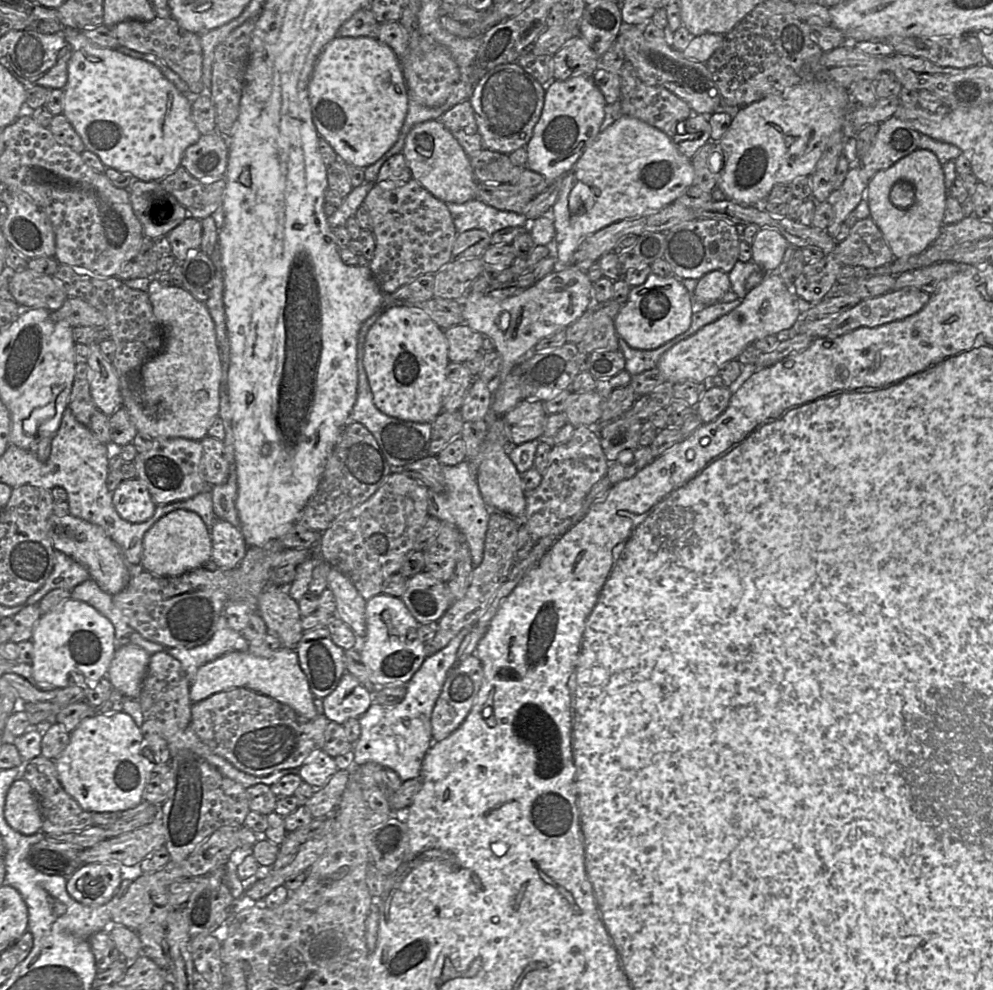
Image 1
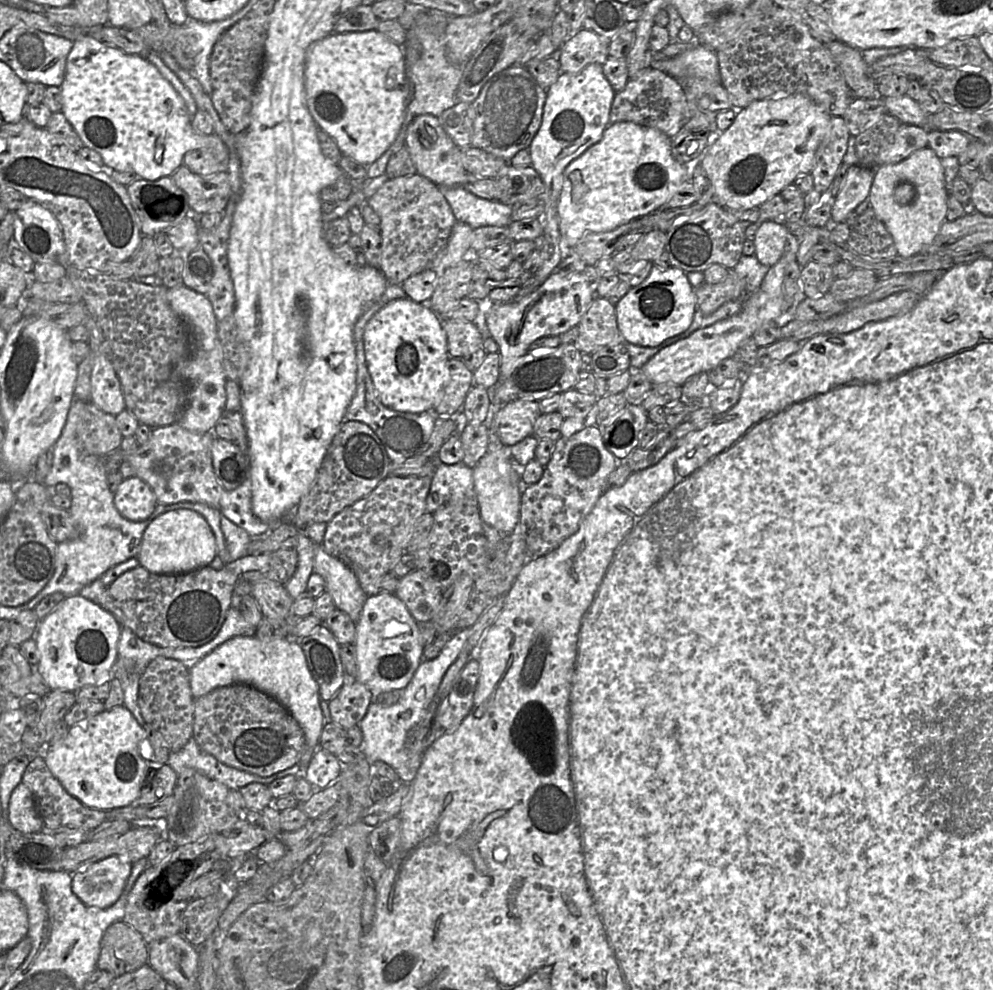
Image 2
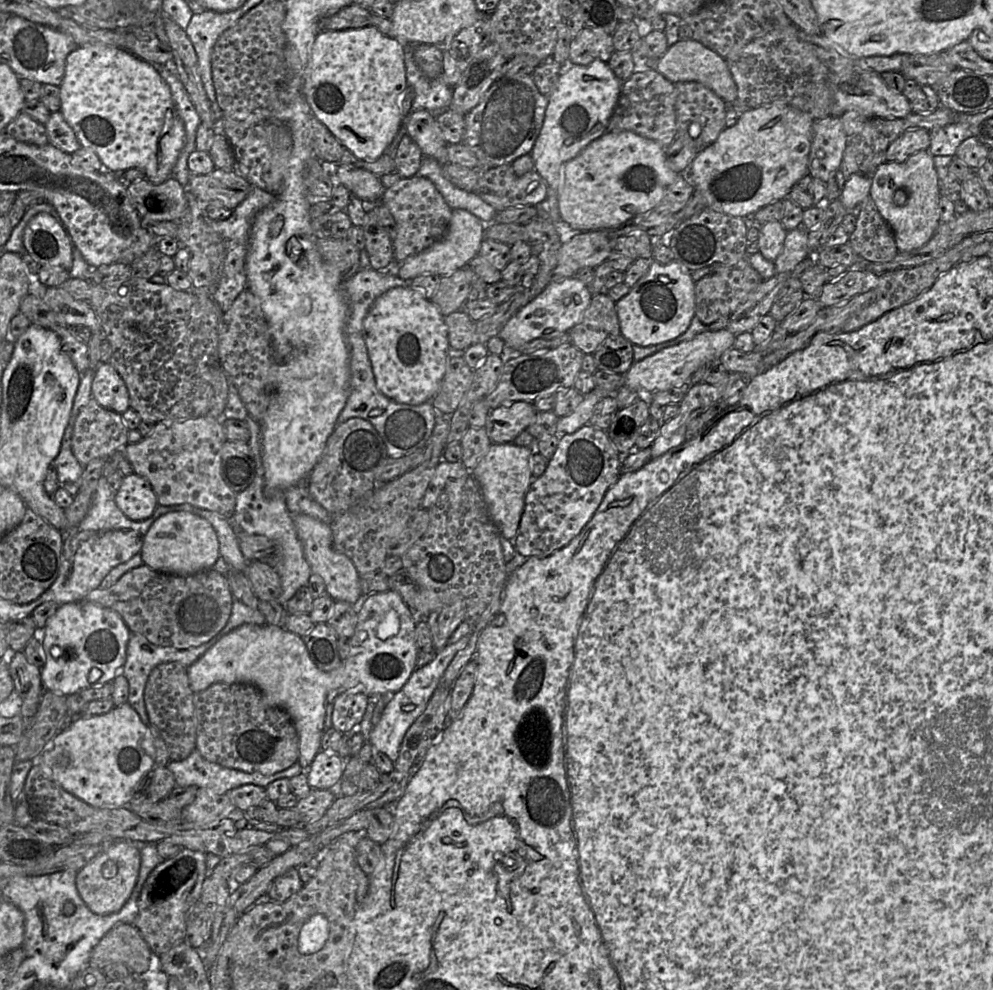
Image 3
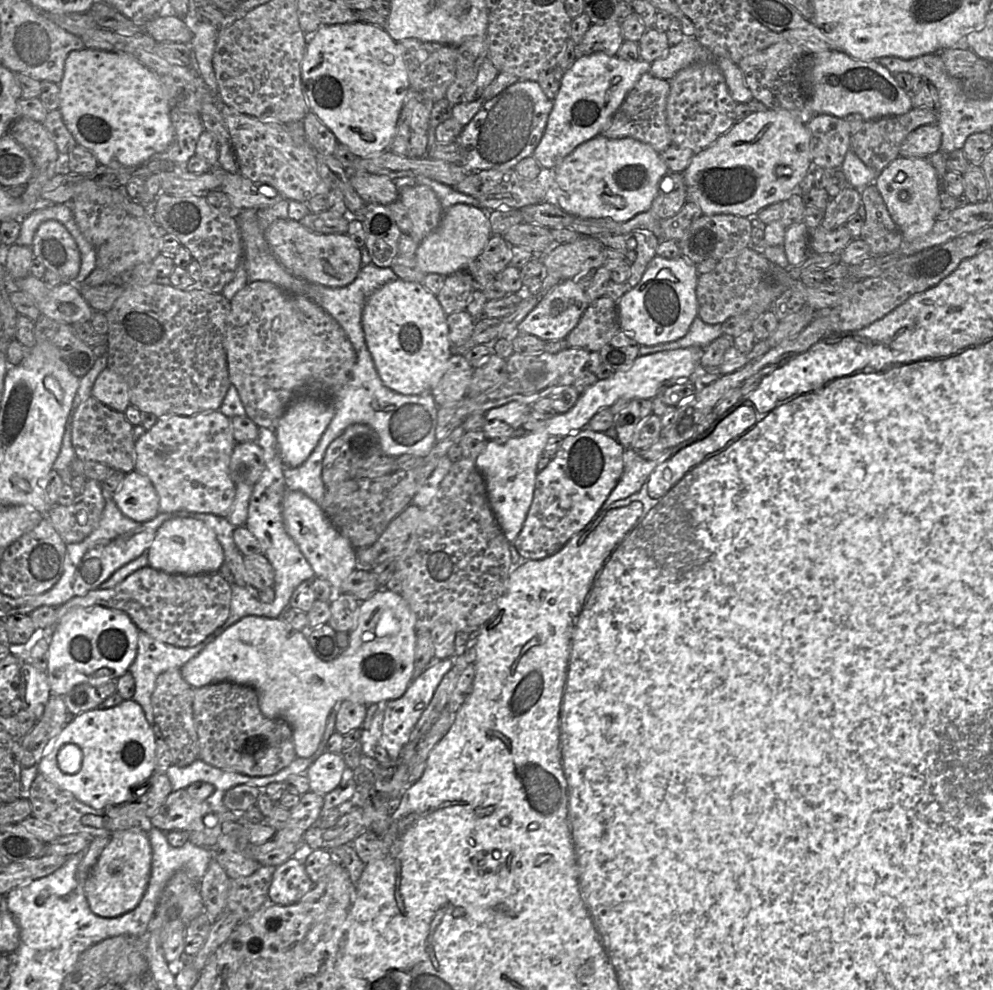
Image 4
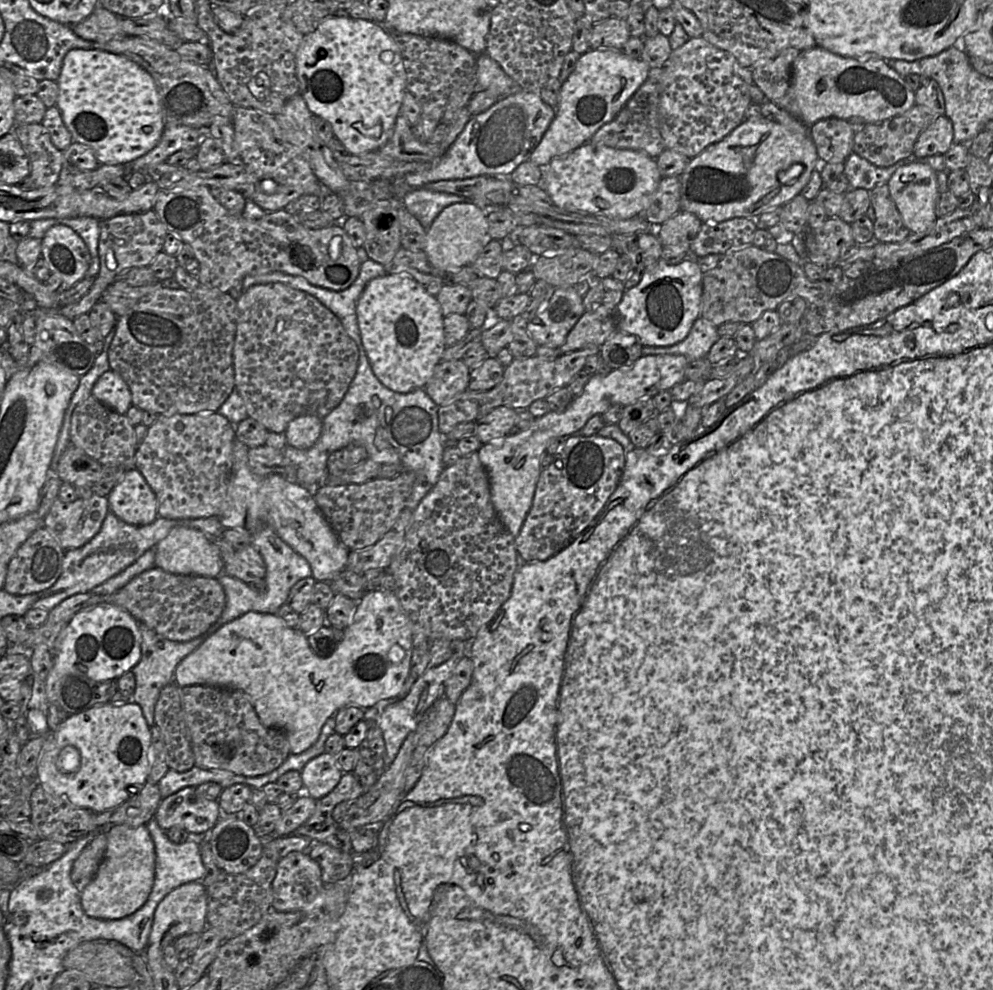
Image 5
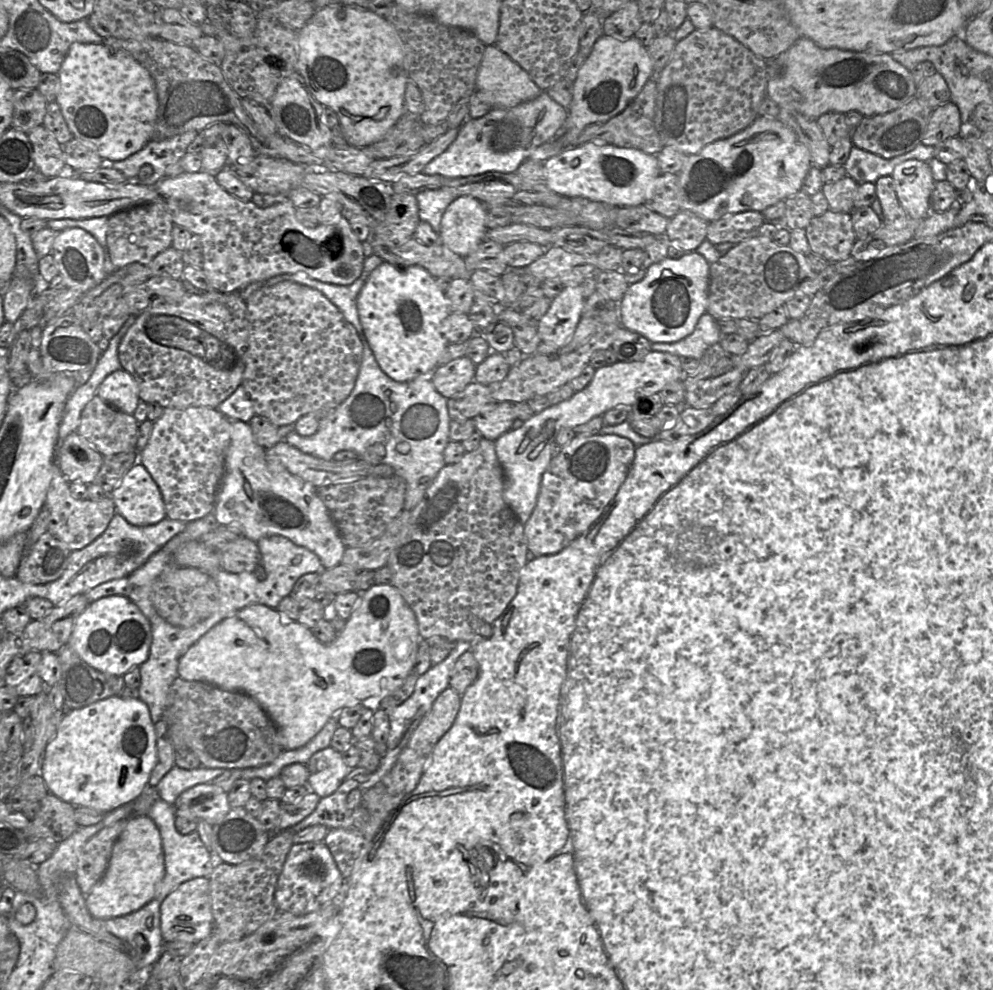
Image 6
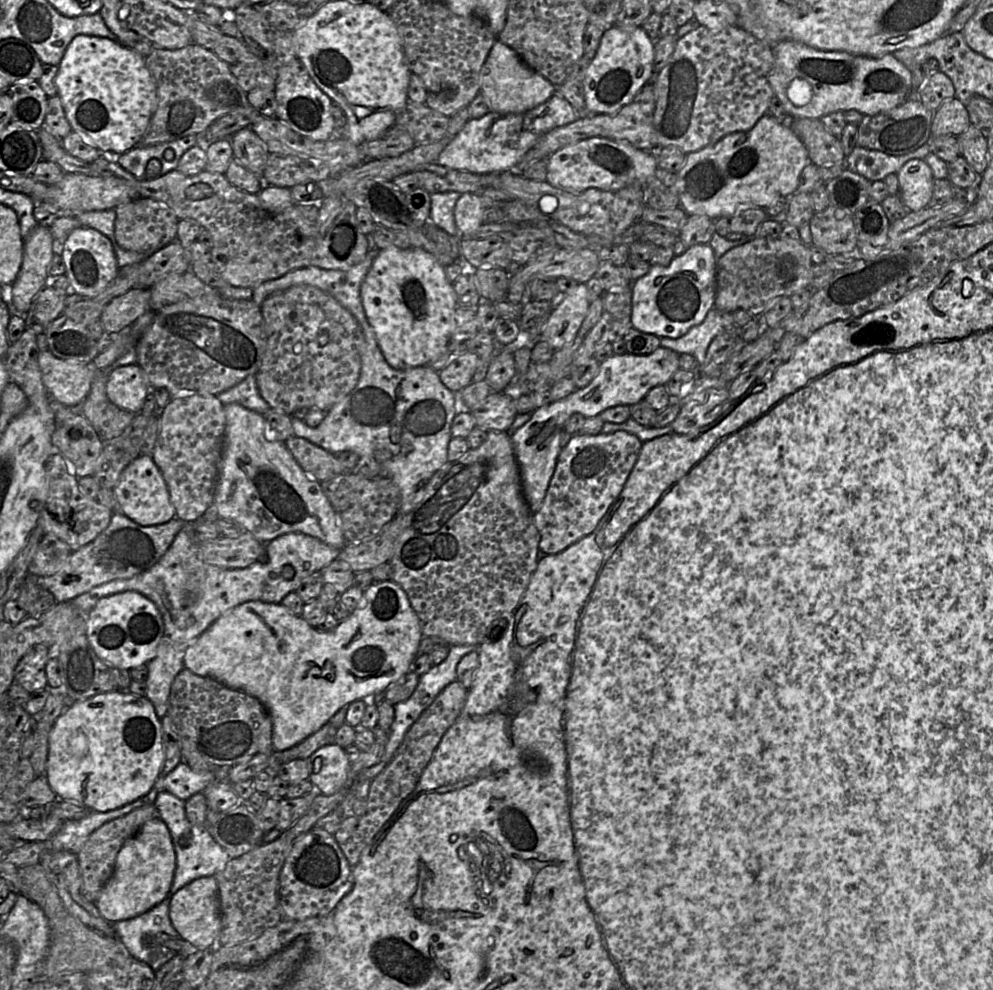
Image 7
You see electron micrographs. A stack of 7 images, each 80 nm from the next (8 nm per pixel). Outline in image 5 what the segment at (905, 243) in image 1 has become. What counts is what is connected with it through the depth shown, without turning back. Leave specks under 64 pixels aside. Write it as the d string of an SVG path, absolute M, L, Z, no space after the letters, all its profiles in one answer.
M915 159L908 160L896 169L887 185L902 221L911 233L922 233L934 226L937 219L936 204L940 194L937 172L929 164Z

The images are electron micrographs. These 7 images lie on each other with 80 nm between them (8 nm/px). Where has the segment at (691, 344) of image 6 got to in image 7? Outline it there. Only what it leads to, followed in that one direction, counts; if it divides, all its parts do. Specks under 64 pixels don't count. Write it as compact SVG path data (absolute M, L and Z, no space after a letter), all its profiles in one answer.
M713 308L699 325L692 327L685 335L676 339L660 338L660 346L671 349L677 354L690 354L695 357L698 366L701 366L705 361L709 344L723 331L725 330L720 312Z

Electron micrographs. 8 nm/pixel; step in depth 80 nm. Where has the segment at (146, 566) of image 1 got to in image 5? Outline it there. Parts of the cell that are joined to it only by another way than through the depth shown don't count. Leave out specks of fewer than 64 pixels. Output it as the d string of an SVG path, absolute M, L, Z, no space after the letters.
M174 527L155 546L155 565L166 572L181 575L218 577L223 572L224 562L215 542L198 529Z

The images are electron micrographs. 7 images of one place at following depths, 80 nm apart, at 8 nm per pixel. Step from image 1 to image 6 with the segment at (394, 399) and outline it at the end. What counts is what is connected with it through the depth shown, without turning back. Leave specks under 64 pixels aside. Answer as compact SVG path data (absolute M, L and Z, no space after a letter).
M383 261L370 273L364 286L358 294L357 309L364 336L374 354L374 357L381 370L392 380L397 382L408 382L420 375L430 375L435 368L439 366L439 359L448 346L449 315L452 312L450 301L445 296L444 291L439 288L435 278L431 276L431 274L425 268L418 265L397 267Z

